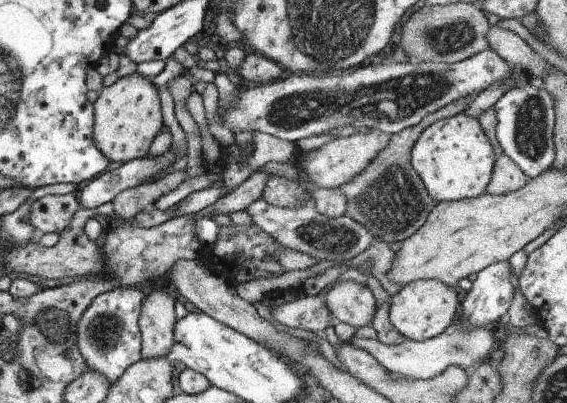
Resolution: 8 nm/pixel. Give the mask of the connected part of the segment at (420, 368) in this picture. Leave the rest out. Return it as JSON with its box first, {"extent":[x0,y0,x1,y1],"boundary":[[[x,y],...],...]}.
{"extent":[348,320,495,380],"boundary":[[[454,320],[439,336],[424,341],[412,341],[406,338],[405,342],[399,345],[387,346],[378,338],[358,338],[353,336],[348,343],[369,352],[383,368],[386,368],[394,375],[407,379],[429,380],[439,376],[447,366],[461,366],[461,368],[466,369],[471,368],[475,362],[484,362],[487,360],[491,348],[495,346],[495,336],[493,331],[487,330],[487,328],[467,327],[458,320]]]}

